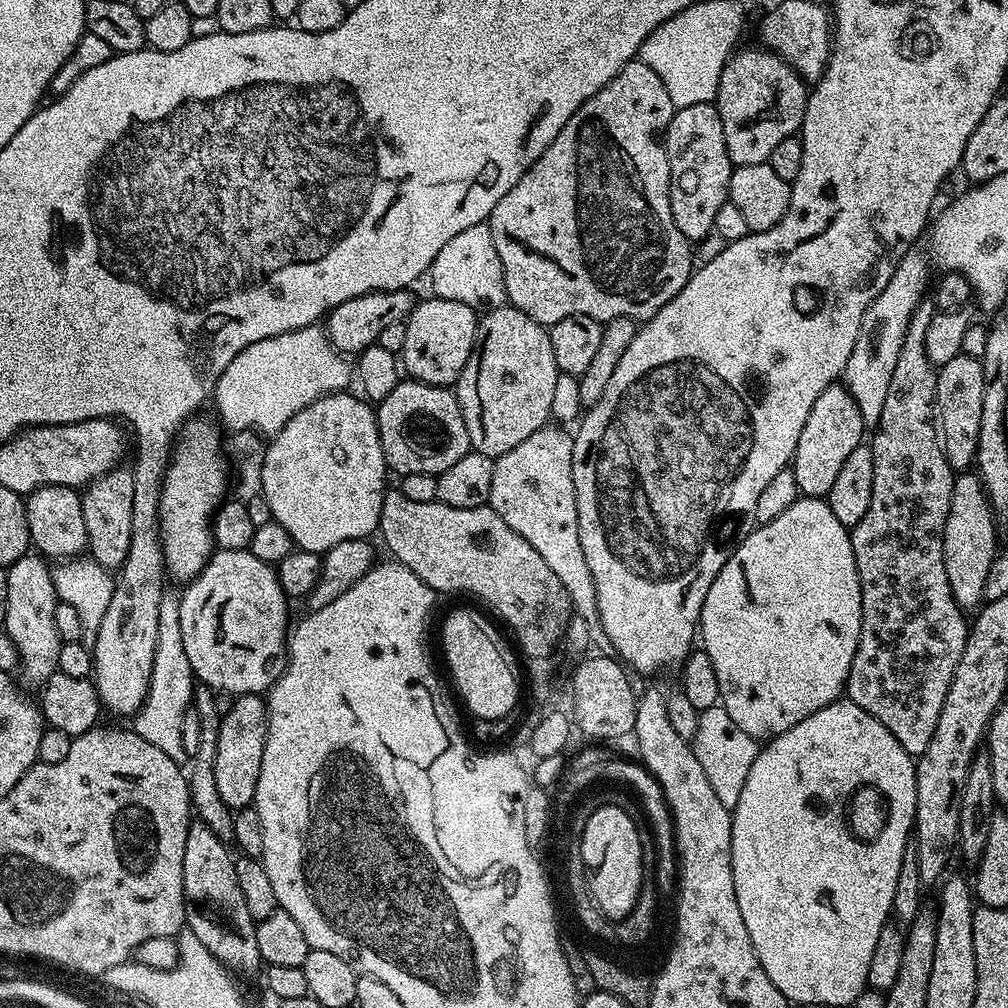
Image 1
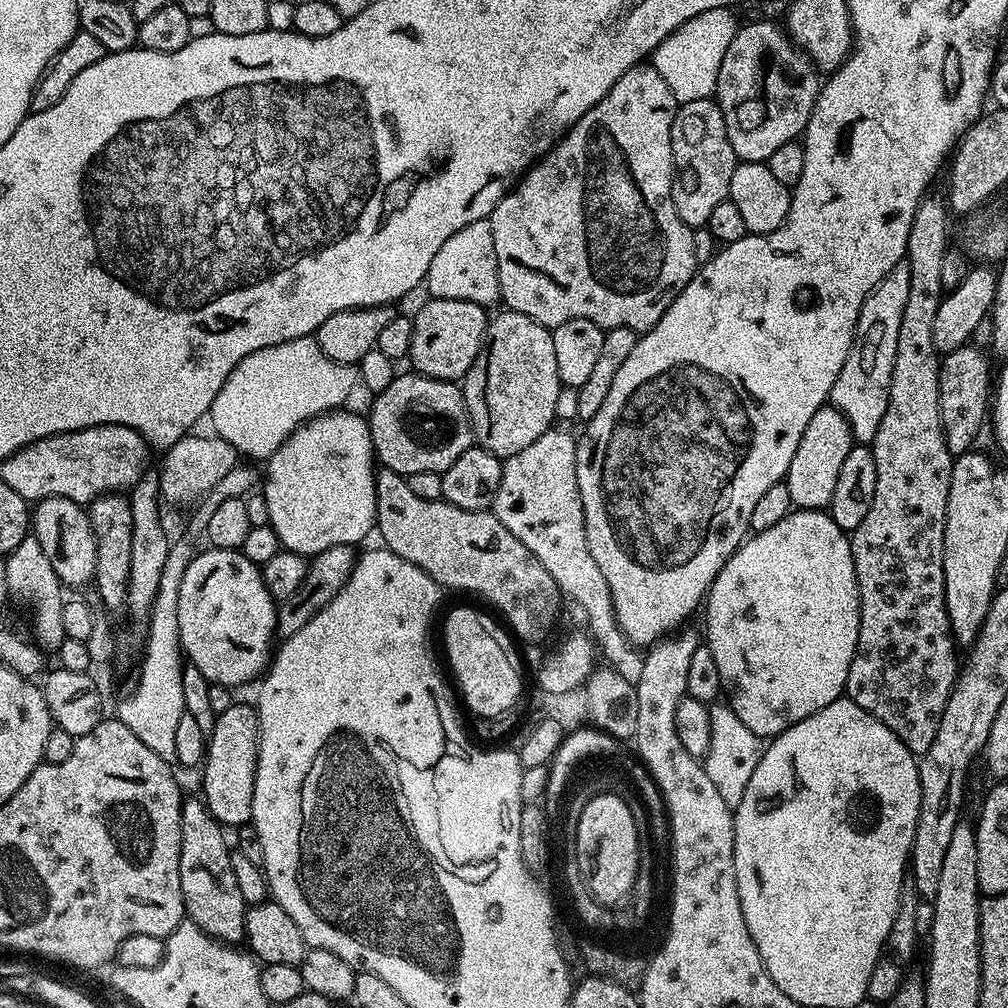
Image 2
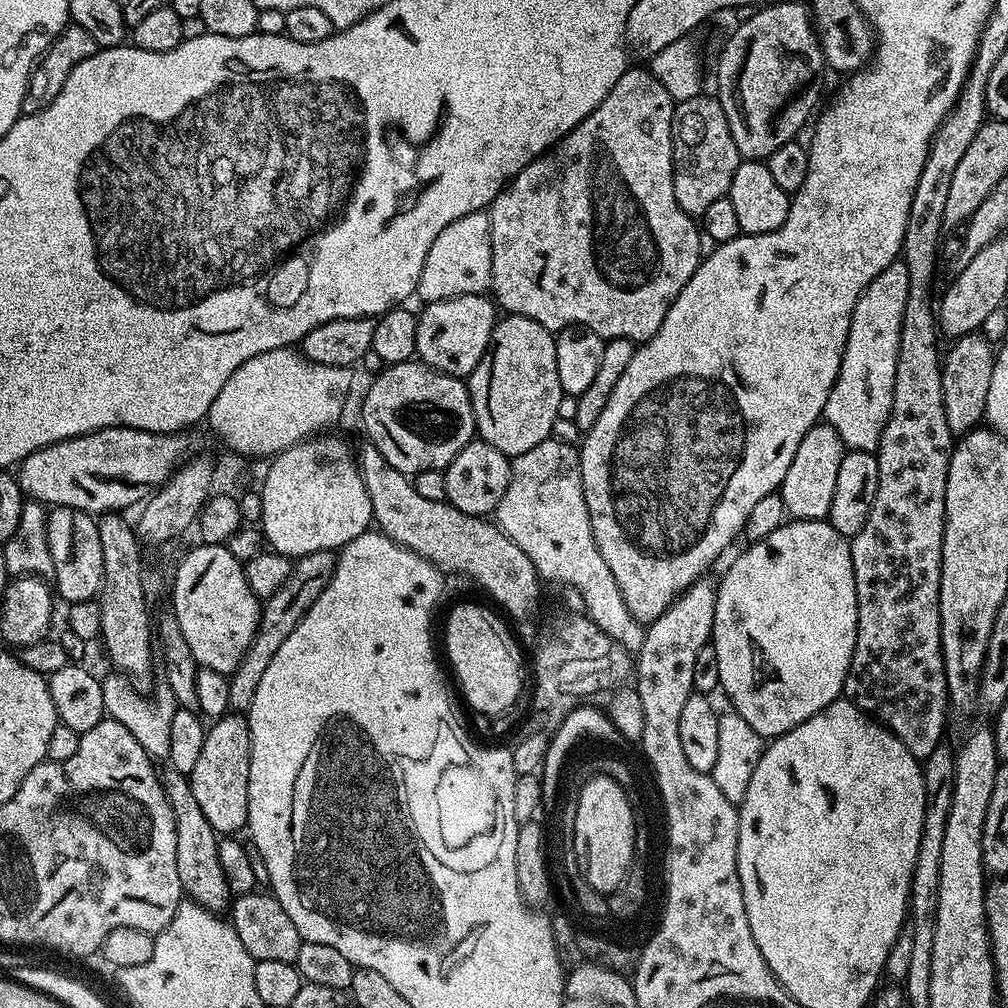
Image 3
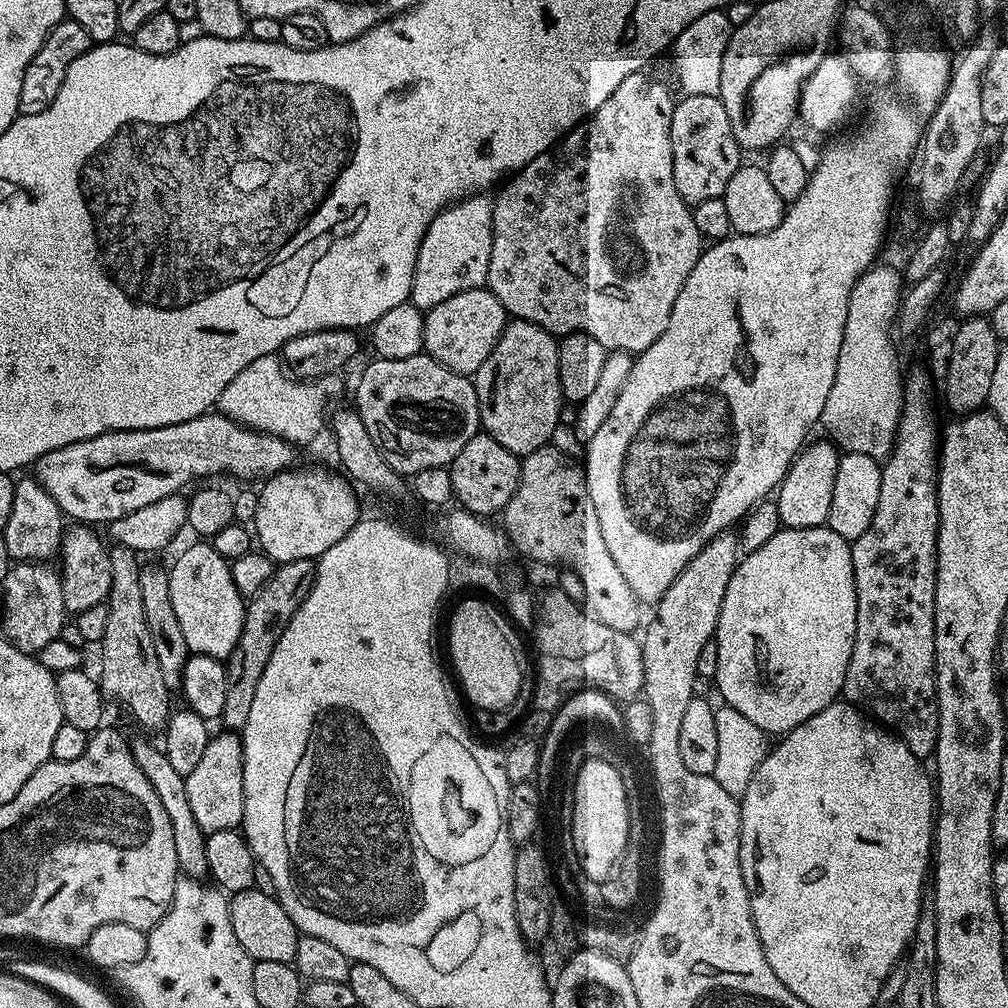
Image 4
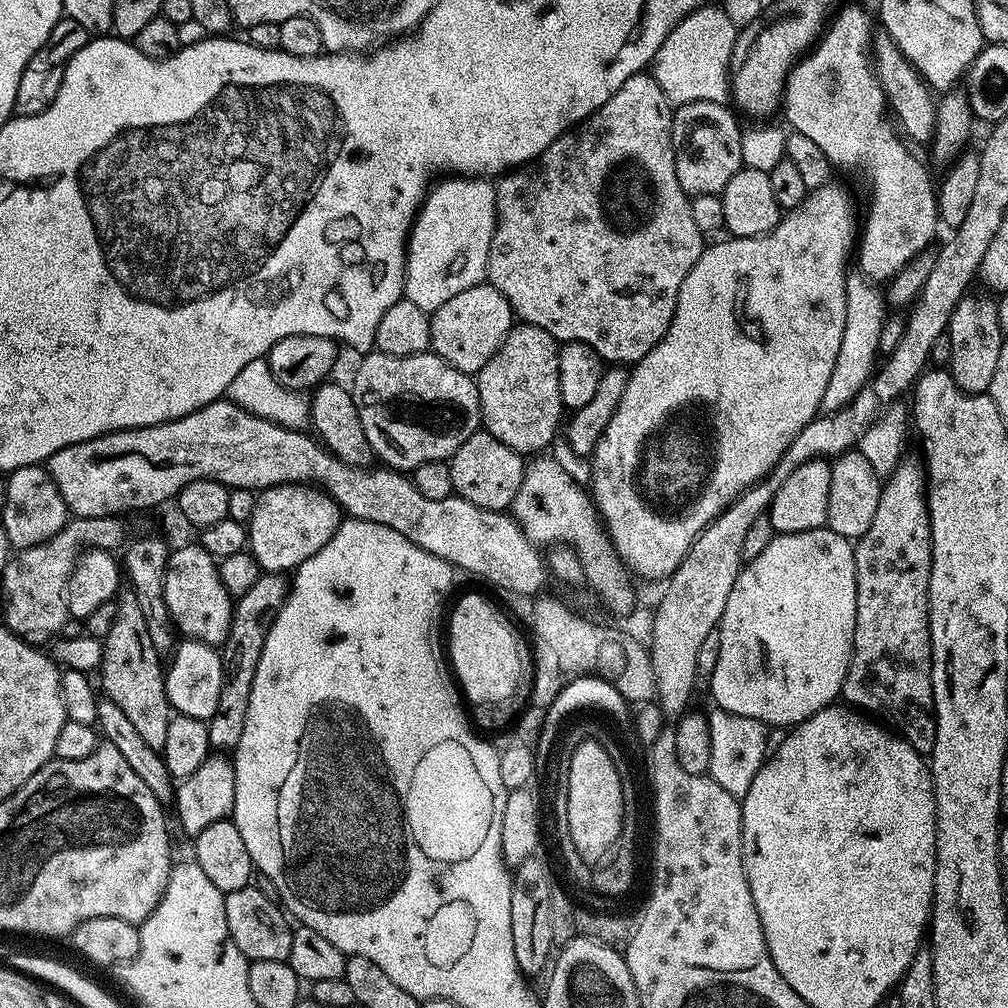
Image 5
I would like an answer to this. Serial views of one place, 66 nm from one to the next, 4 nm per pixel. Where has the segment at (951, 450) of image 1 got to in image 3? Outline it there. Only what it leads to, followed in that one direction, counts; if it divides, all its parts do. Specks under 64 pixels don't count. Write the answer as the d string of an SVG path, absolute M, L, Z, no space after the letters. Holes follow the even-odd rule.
M979 332L955 337L951 344L952 349L949 352L947 349L942 356L942 398L946 410L946 426L950 426L953 434L963 434L972 431L985 419L986 394L990 394L990 378L994 374L996 352L994 345Z

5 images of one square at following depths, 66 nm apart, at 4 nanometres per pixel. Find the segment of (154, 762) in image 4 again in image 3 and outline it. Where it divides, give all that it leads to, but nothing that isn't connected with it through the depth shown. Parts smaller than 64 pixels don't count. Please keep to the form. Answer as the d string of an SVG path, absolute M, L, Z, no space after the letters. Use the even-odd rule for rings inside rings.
M165 767L162 772L164 793L174 810L176 823L176 845L178 846L178 878L183 895L211 912L223 913L229 907L234 894L228 885L224 867L220 861L220 840L210 826L206 814L202 814L201 807L194 799L191 779L185 773Z

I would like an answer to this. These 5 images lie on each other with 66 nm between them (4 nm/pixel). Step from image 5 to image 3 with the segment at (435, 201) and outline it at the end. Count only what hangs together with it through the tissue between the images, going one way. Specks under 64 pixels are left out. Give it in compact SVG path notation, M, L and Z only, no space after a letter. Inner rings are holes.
M487 211L458 218L438 238L426 254L420 281L415 290L421 301L433 304L455 296L478 296L492 287L492 218Z

